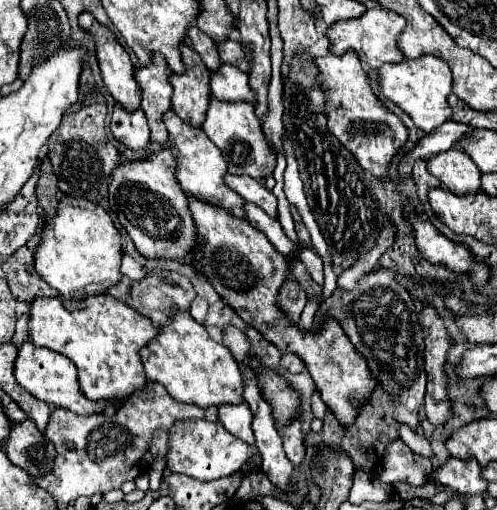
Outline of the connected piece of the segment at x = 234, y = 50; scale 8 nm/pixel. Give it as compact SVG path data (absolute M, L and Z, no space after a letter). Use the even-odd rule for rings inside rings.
M226 41L226 43L220 43L218 45L218 53L220 53L220 59L222 63L230 63L234 67L240 67L240 71L244 73L250 73L250 63L246 63L246 57L242 55L242 47L240 43L236 41Z

